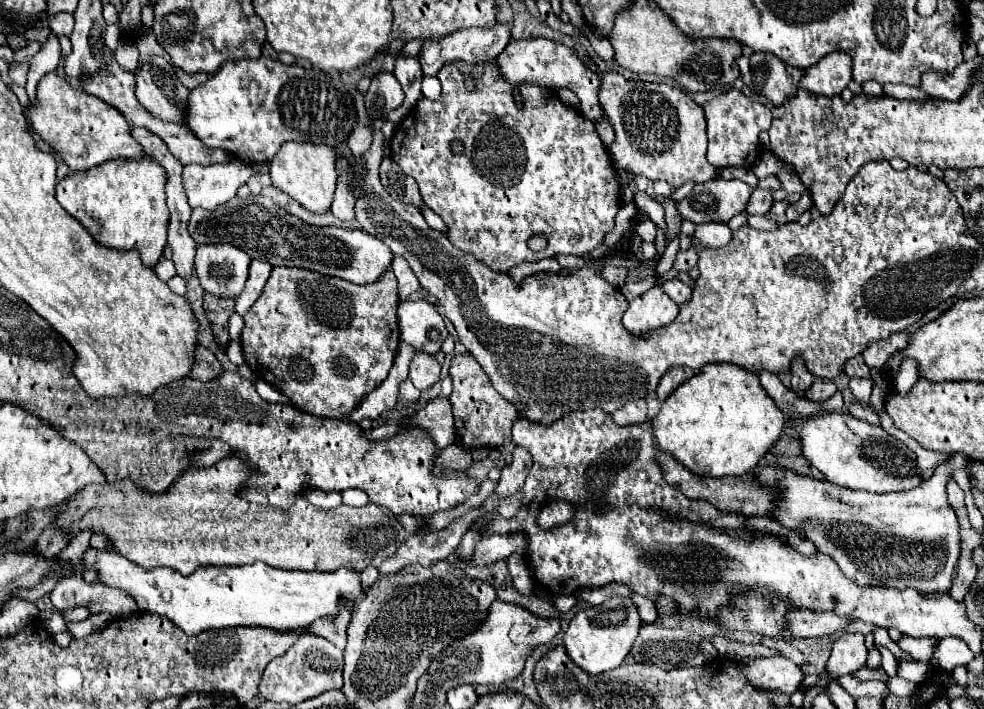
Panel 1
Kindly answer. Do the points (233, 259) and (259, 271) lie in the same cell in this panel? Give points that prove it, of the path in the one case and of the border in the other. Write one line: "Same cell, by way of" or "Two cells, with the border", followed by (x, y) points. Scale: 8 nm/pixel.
Two cells, with the border (235, 299), (239, 297), (239, 294), (241, 294), (243, 288), (245, 287), (245, 282), (248, 278), (249, 266), (252, 259)

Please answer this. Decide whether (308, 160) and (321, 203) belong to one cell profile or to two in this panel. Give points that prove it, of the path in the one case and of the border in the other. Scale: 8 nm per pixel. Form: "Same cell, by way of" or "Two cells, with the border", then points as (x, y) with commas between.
Same cell, by way of (312, 182)

